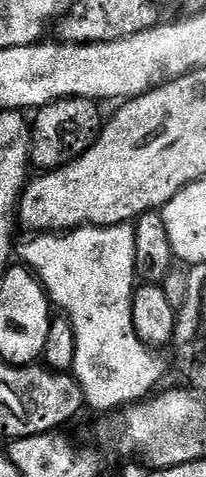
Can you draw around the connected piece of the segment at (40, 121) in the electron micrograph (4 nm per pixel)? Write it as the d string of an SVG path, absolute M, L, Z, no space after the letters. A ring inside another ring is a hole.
M69 96L63 100L57 100L51 104L37 109L33 113L32 123L30 126L30 162L31 165L38 170L49 170L51 168L59 168L68 162L72 162L80 154L84 154L84 150L88 150L102 130L104 123L104 112L100 109L99 101L89 100L83 96Z

